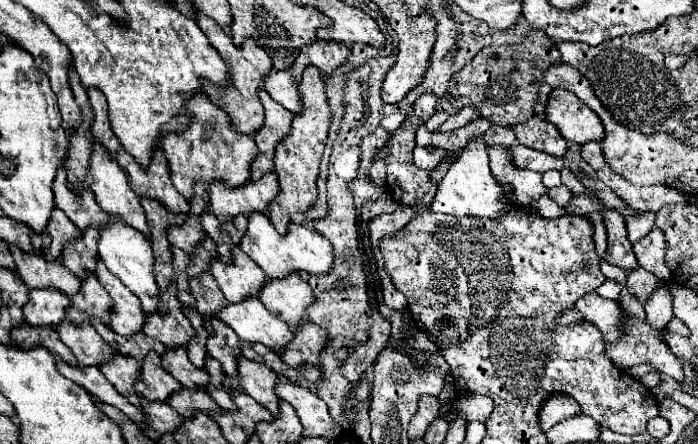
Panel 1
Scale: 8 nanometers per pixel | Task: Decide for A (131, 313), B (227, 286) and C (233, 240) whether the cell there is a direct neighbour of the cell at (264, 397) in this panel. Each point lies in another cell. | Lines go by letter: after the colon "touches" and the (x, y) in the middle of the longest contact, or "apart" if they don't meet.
A: apart
B: apart
C: apart

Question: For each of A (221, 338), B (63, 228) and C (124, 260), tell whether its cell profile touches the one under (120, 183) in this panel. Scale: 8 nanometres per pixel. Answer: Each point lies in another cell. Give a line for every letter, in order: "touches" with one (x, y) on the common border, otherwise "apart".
A: apart
B: apart
C: touches (131, 226)

